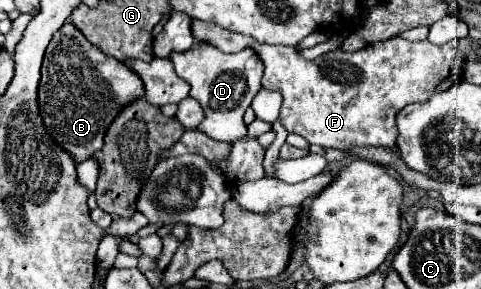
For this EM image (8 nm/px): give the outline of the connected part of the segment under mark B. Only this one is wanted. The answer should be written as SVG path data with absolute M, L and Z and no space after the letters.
M72 23L60 27L52 37L40 73L38 107L42 109L42 121L54 141L58 141L58 147L66 149L78 163L102 149L110 121L126 103L144 95L144 85L138 81L138 75L102 53Z

